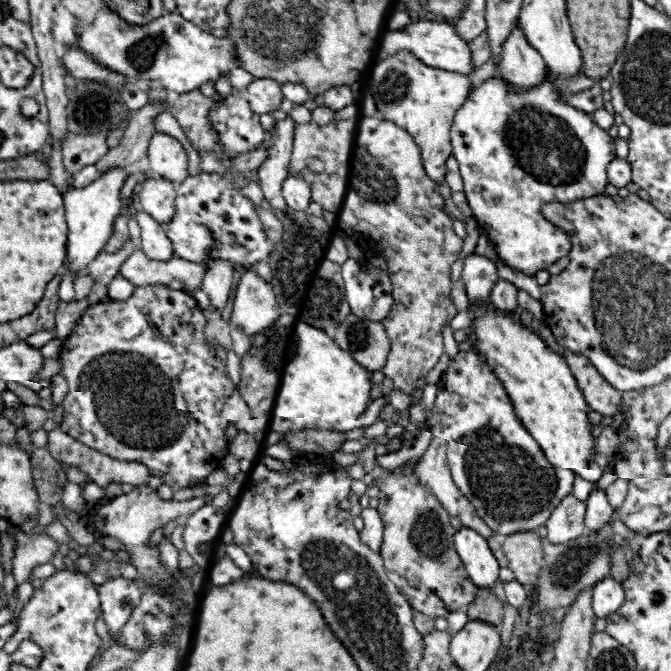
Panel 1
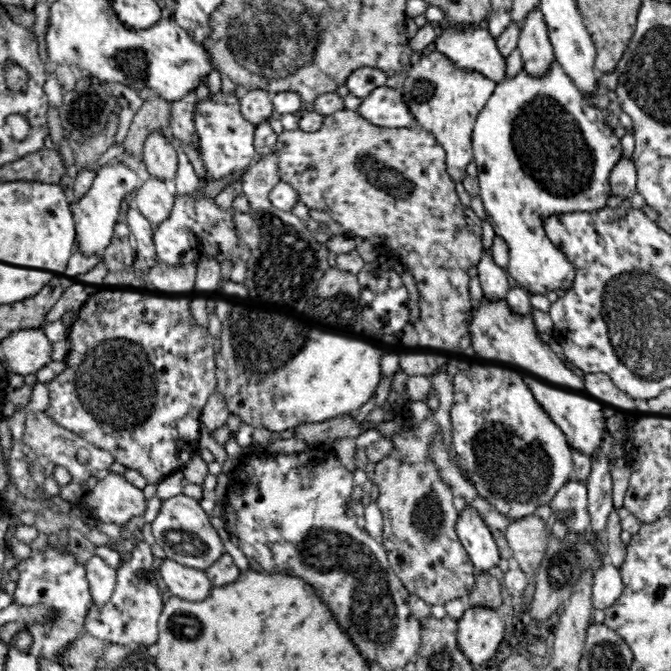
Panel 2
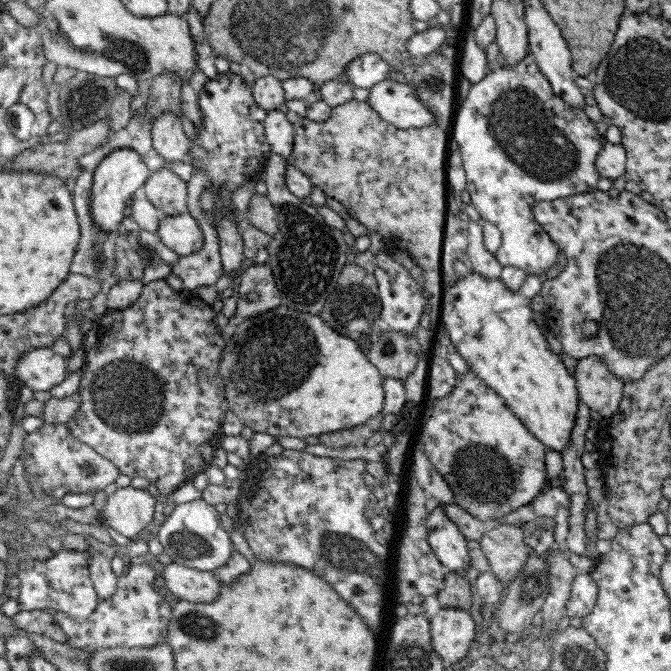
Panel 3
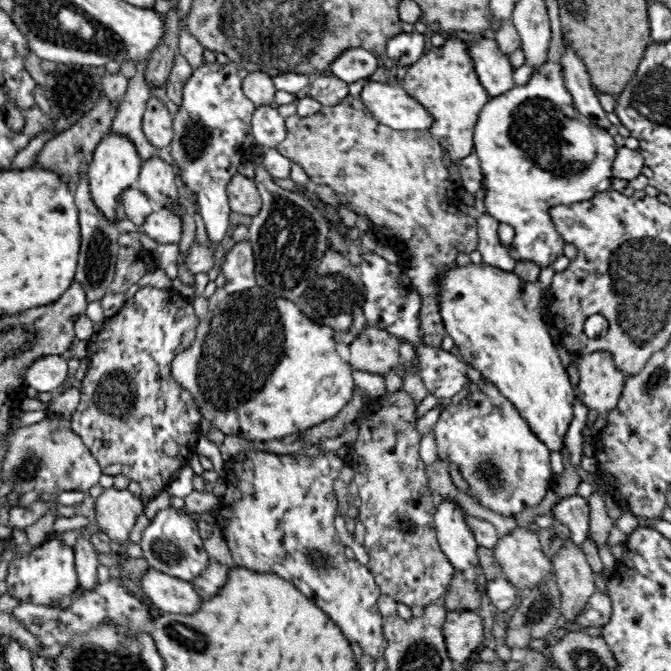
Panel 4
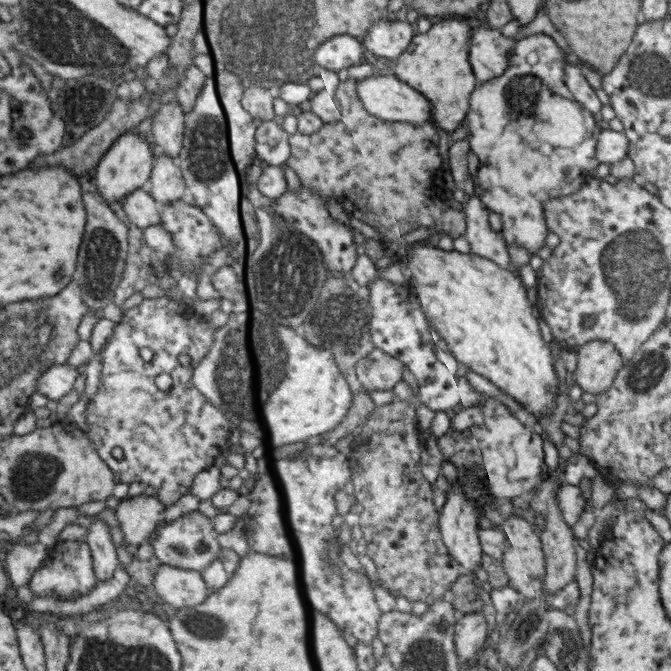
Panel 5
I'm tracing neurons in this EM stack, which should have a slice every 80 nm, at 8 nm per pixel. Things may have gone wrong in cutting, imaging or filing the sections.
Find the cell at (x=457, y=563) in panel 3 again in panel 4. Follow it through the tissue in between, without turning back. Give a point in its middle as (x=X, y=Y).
(x=455, y=541)

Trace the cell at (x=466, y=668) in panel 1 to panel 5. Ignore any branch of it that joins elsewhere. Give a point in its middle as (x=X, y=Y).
(x=470, y=632)

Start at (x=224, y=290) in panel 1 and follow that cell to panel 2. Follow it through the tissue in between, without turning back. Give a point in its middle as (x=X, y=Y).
(x=207, y=272)

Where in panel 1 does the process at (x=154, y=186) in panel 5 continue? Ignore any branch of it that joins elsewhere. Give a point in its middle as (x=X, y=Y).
(x=157, y=198)

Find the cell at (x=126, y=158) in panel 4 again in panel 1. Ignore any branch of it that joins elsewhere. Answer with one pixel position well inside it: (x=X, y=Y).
(x=89, y=213)

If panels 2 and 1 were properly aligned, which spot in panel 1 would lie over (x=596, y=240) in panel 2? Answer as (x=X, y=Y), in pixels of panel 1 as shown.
(x=588, y=219)

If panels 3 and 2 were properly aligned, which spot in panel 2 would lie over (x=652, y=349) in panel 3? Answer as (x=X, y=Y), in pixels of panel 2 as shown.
(x=661, y=365)

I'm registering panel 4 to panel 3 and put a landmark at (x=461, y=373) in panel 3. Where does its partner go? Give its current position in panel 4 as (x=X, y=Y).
(x=470, y=372)

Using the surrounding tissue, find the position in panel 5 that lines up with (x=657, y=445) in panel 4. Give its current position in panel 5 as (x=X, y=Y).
(x=654, y=431)

